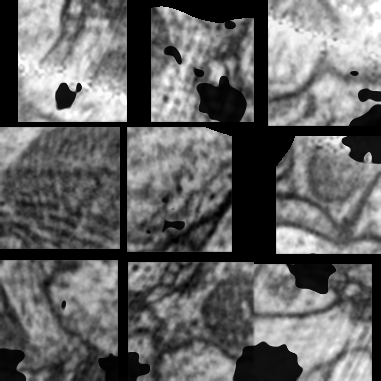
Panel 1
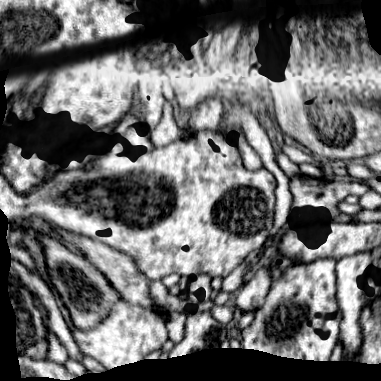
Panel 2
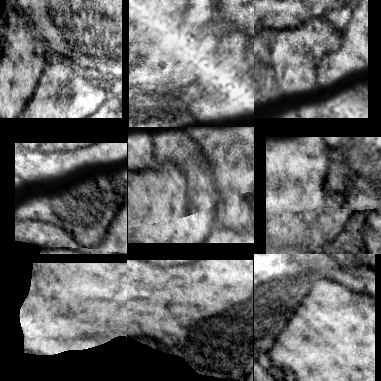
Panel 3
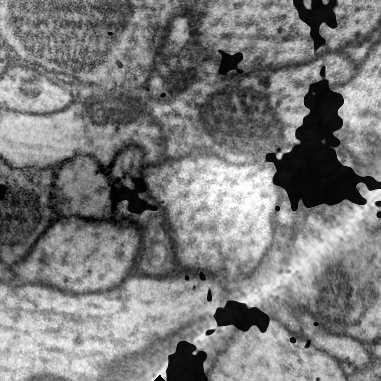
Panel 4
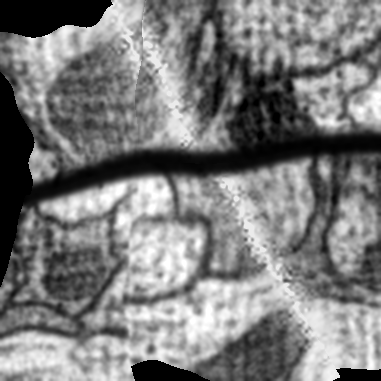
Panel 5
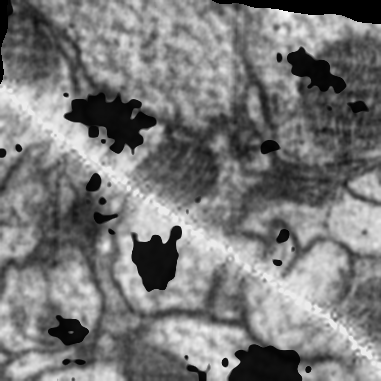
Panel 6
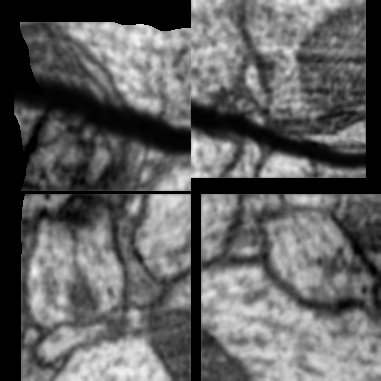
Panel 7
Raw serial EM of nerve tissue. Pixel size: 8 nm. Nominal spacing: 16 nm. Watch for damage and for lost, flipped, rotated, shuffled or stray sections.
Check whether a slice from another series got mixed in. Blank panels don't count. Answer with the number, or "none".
2

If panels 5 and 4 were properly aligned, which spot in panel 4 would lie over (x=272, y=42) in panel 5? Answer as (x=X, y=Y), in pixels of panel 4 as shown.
(x=254, y=44)

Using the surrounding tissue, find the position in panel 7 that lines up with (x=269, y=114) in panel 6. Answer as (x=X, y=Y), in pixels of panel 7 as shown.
(x=265, y=80)

